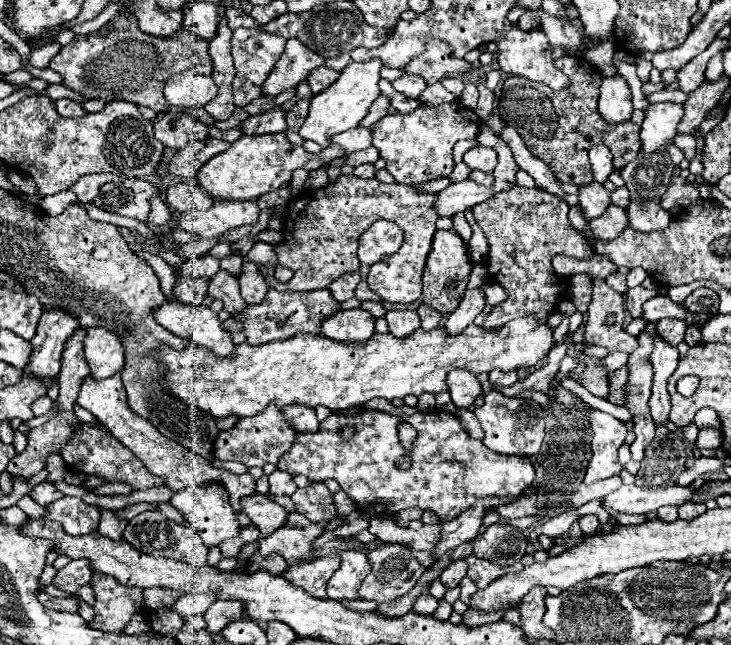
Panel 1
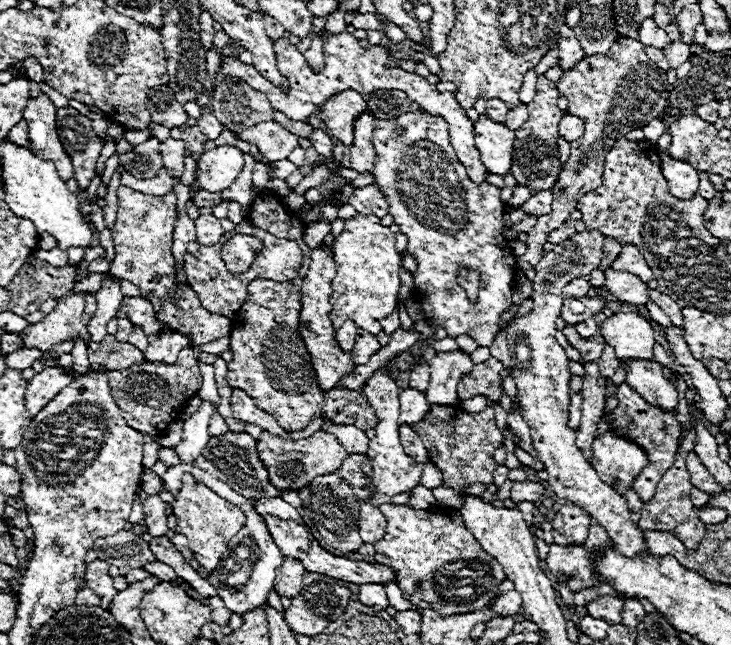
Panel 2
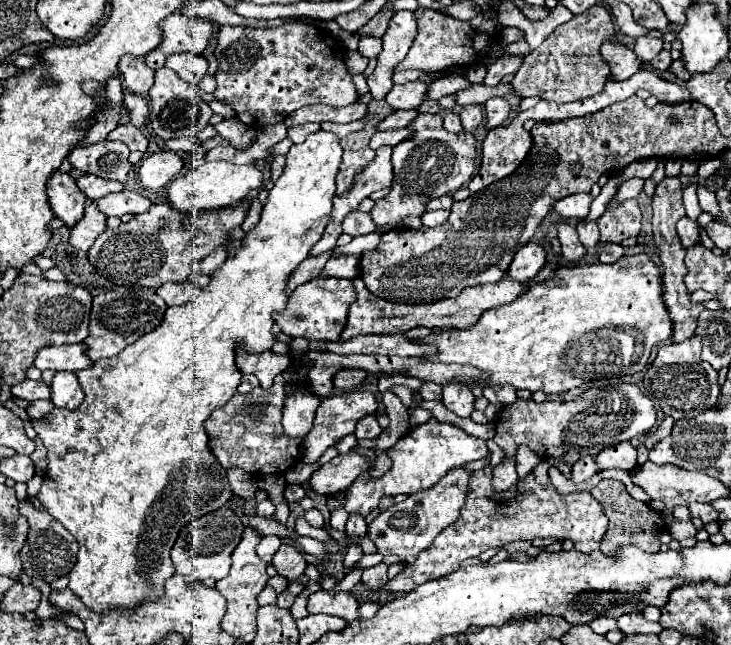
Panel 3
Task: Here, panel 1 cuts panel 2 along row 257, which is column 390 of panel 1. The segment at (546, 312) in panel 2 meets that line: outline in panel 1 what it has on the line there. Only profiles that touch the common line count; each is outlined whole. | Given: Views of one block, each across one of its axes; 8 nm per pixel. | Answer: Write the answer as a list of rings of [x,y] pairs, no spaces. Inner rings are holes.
[[[382,544],[380,548],[371,550],[367,553],[372,572],[364,578],[358,598],[360,600],[370,600],[370,602],[392,602],[404,594],[408,594],[412,590],[412,586],[420,580],[422,572],[426,570],[418,560],[414,560],[414,556],[400,544]]]

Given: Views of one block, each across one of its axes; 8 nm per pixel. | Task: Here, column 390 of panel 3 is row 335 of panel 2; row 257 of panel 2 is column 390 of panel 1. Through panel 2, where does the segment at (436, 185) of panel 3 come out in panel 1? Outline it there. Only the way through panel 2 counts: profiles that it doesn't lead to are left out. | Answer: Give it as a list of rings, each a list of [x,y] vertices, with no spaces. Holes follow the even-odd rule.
[[[460,100],[440,106],[418,106],[412,114],[388,114],[370,128],[374,146],[386,162],[386,170],[400,184],[418,184],[448,176],[454,168],[452,148],[458,140],[476,140],[480,132],[480,118]]]

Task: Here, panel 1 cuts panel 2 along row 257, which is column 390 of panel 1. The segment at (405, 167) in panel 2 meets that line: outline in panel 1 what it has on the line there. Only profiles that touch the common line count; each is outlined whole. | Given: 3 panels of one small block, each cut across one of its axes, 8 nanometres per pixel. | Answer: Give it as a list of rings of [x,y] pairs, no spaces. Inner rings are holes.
[[[362,410],[358,414],[330,414],[324,422],[320,422],[318,432],[314,434],[296,434],[292,448],[280,458],[276,464],[280,470],[288,474],[304,474],[308,480],[336,480],[340,488],[358,504],[358,508],[366,514],[374,516],[390,516],[404,508],[422,508],[432,510],[440,516],[442,522],[454,520],[460,512],[472,508],[476,502],[484,498],[502,498],[502,500],[516,500],[526,484],[534,480],[534,468],[528,458],[524,456],[504,456],[492,452],[482,444],[482,440],[474,440],[462,426],[454,414],[436,412],[416,412],[412,416],[394,416],[382,410]],[[408,422],[418,430],[418,438],[414,442],[412,464],[408,470],[400,470],[396,460],[406,454],[406,450],[398,442],[398,424]],[[352,426],[356,432],[350,440],[340,438],[340,428]]]

